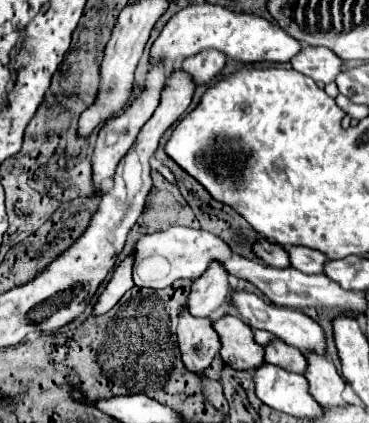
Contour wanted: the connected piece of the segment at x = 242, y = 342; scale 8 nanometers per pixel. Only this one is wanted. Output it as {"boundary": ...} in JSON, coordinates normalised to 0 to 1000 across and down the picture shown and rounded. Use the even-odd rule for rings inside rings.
{"boundary":[[[607,747],[580,761],[602,804],[596,842],[634,875],[694,875],[715,861],[715,823],[688,804],[683,775],[640,747]]]}

